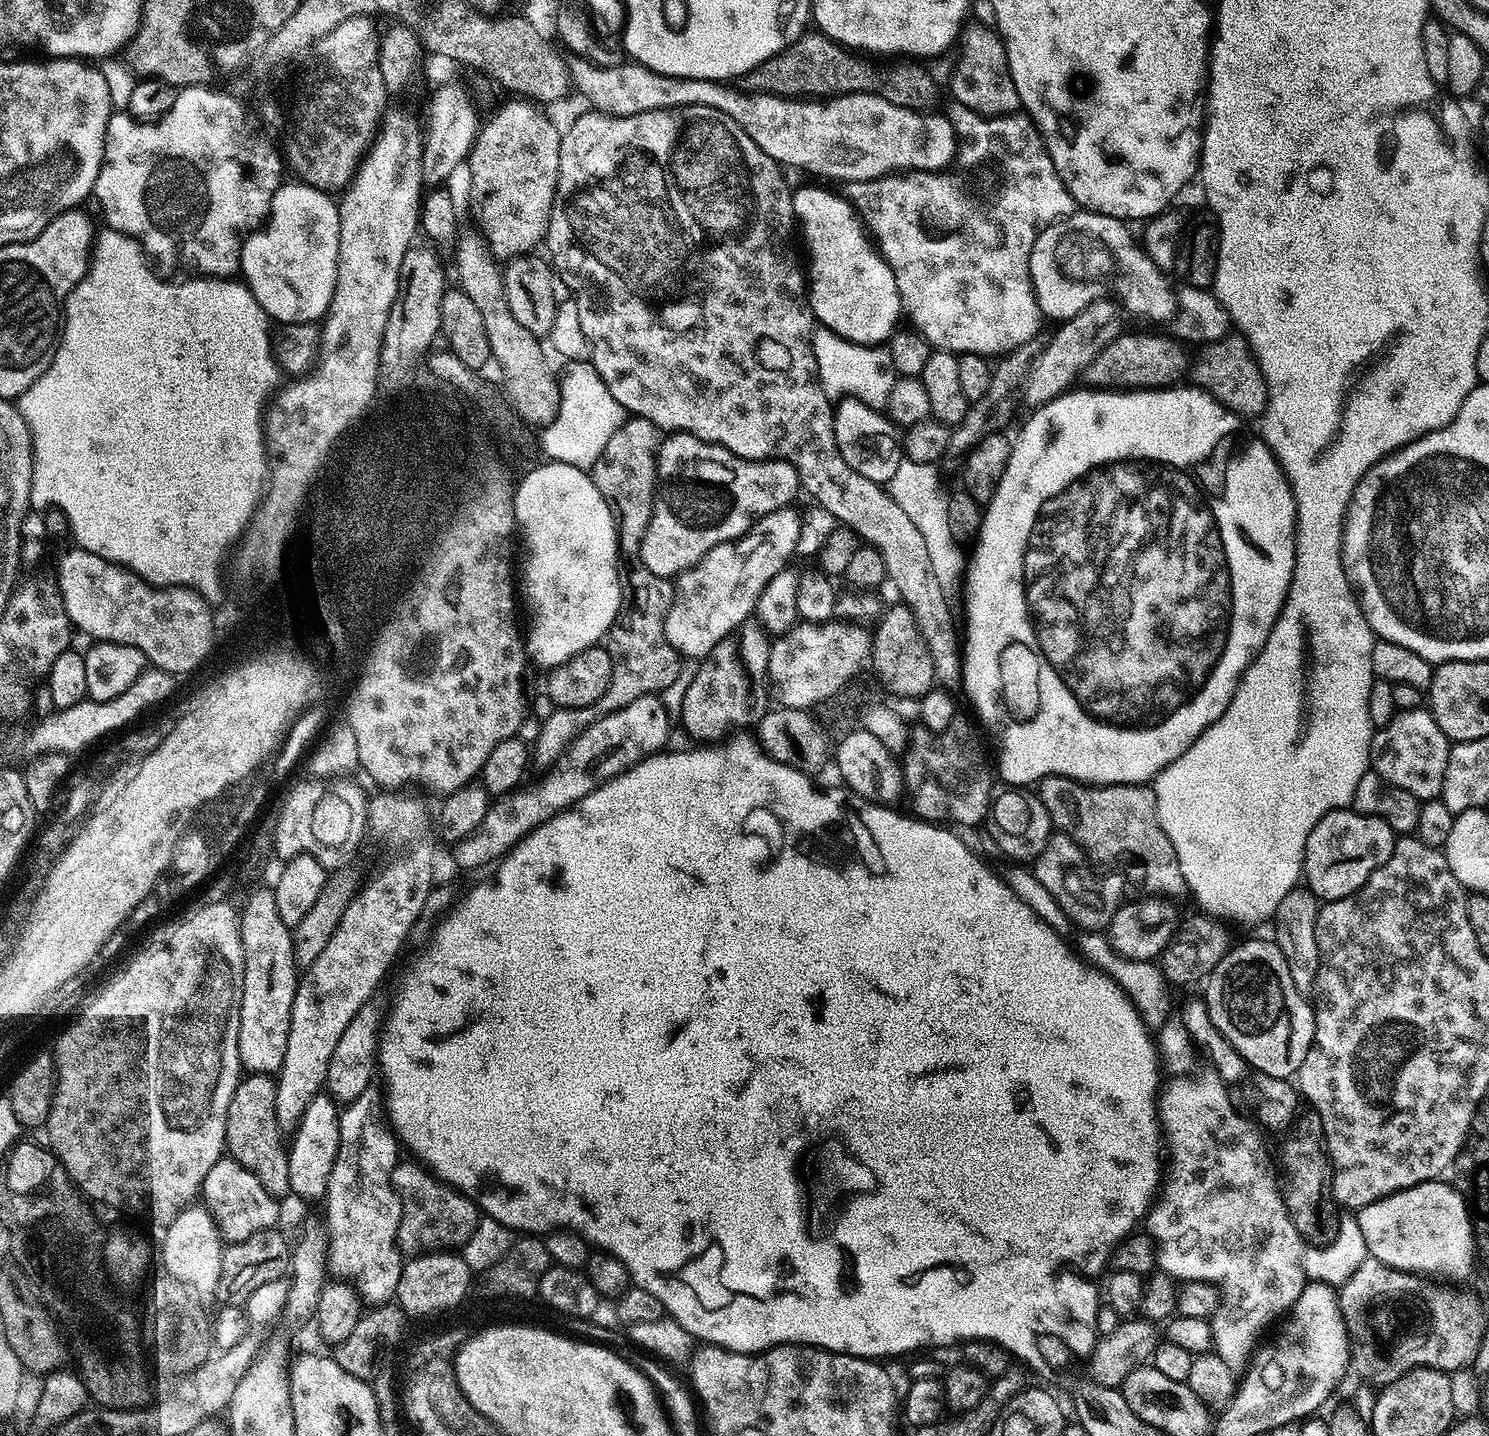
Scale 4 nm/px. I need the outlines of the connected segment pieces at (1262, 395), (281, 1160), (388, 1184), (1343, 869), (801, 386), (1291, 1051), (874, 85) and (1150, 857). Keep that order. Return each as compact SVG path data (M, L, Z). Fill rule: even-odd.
M1232 334L1223 340L1215 341L1209 348L1212 349L1201 358L1200 365L1197 368L1195 365L1195 383L1205 392L1211 393L1216 400L1231 409L1237 416L1259 417L1268 405L1269 388L1264 371L1260 368L1260 363L1256 360L1256 355L1247 340Z
M248 1074L241 1079L239 1086L234 1090L234 1098L230 1098L230 1110L226 1114L226 1138L224 1142L227 1155L242 1166L246 1166L262 1182L262 1186L266 1186L270 1195L281 1198L291 1193L286 1136L280 1131L280 1123L276 1113L276 1080L271 1075Z
M368 1088L343 1105L338 1154L323 1201L328 1211L326 1231L331 1275L354 1278L357 1291L372 1306L389 1303L395 1297L398 1278L404 1269L396 1242L402 1205L392 1185L392 1171L401 1159L402 1144L386 1115L386 1100L378 1088Z
M1341 810L1326 814L1318 822L1318 826L1314 826L1314 830L1310 830L1310 834L1306 838L1302 876L1306 881L1307 889L1320 902L1341 900L1354 894L1368 881L1370 874L1374 874L1374 870L1378 870L1388 861L1397 839L1397 833L1393 832L1391 826L1382 822L1382 818L1377 816L1367 816L1355 810Z
M682 106L681 108L663 108L662 110L654 110L653 112L643 112L642 114L634 114L633 116L605 116L595 110L588 110L585 116L580 116L567 129L563 129L560 138L560 153L558 154L558 178L556 179L556 193L552 202L552 209L549 212L548 230L544 234L542 241L543 247L548 247L546 251L547 259L552 265L552 271L561 281L567 285L571 285L571 294L579 297L580 303L580 317L579 321L584 326L584 331L588 333L591 346L593 348L592 364L597 368L598 374L602 378L602 382L610 390L610 394L624 407L625 413L631 414L633 417L649 420L654 427L663 430L665 433L671 434L674 432L689 432L692 436L697 436L700 440L705 440L711 444L721 444L726 450L730 450L736 456L741 456L747 460L785 460L786 463L792 464L794 470L800 475L800 487L806 493L809 492L813 496L815 503L819 507L829 511L836 519L837 525L843 526L847 531L855 534L861 541L864 540L868 544L873 544L874 547L880 551L878 560L884 564L885 577L896 587L896 592L899 599L907 606L907 608L914 614L914 618L918 622L918 630L922 634L922 638L926 642L926 646L930 650L930 658L934 666L934 674L936 675L935 683L945 690L956 690L962 684L962 644L958 639L958 632L956 636L956 624L952 621L952 612L948 609L948 600L944 597L945 589L943 585L937 583L936 579L932 577L932 567L930 566L930 558L926 554L926 542L922 542L922 534L918 534L918 526L914 526L914 522L910 518L910 514L906 514L906 510L900 505L899 499L891 491L885 490L881 485L870 482L870 478L862 478L862 474L858 474L858 470L854 470L850 466L846 466L846 462L840 456L839 450L836 448L834 436L832 434L832 413L834 411L833 405L830 403L830 397L824 392L823 388L818 383L816 374L816 359L812 353L812 345L810 343L812 338L812 329L814 327L814 317L812 308L808 304L808 293L806 291L806 272L802 267L801 261L798 258L790 258L790 254L786 252L786 248L774 246L770 248L768 244L762 244L760 240L760 231L754 233L754 240L748 240L750 230L754 230L754 222L750 222L752 218L748 218L750 214L750 190L748 190L748 182L746 182L746 170L742 166L742 158L744 164L754 164L754 170L762 172L770 172L770 178L766 178L768 186L782 186L782 181L786 179L785 173L781 171L775 160L772 160L762 149L756 145L750 138L750 134L746 134L746 130L742 130L742 126L738 126L738 122L734 122L734 118L730 118L730 114L722 114L722 110L714 110L710 106Z
M1274 939L1248 940L1237 948L1229 947L1222 962L1206 977L1203 988L1210 1022L1238 1050L1249 1069L1285 1081L1299 1073L1316 1039L1316 1013L1298 994L1287 960Z
M812 30L800 36L788 48L782 49L774 58L762 62L754 70L750 70L739 77L738 88L742 92L761 92L763 95L786 96L789 98L831 98L833 96L849 96L855 92L875 92L876 95L886 98L903 108L913 108L915 112L931 113L940 104L940 88L936 80L928 72L915 68L915 63L904 62L893 76L886 73L876 73L868 64L858 60L853 51L844 48L841 44L835 44L829 36Z
M1047 776L1039 781L1038 795L1052 819L1053 829L1072 837L1089 857L1094 855L1094 848L1106 848L1106 844L1114 842L1116 854L1132 858L1132 862L1120 863L1124 872L1129 868L1148 872L1148 884L1152 884L1154 894L1161 897L1185 895L1180 863L1168 856L1174 846L1162 830L1156 813L1155 787L1148 784L1085 784L1083 780L1072 780L1068 776Z

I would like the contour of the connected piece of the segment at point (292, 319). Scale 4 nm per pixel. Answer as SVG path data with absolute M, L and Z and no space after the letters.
M281 183L270 202L267 219L259 228L247 233L240 245L239 275L254 294L258 306L262 306L264 313L280 326L319 321L328 311L338 274L340 209L337 201L331 200L333 197L320 188L295 183Z

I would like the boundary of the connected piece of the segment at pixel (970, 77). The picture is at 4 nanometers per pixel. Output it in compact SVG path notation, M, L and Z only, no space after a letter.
M971 26L965 27L962 33L962 43L959 45L958 59L964 64L962 70L954 70L952 77L952 92L955 103L965 104L980 116L989 118L994 116L1011 116L1021 111L1022 105L1018 98L1018 90L1014 86L1014 78L1010 74L1008 55L1004 49L1004 41L996 43L996 54L976 54L978 46L990 46L994 42L994 30L983 28L974 30Z

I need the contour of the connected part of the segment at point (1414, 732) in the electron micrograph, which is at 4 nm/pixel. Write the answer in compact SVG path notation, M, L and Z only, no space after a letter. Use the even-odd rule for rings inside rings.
M1424 708L1399 711L1386 727L1373 733L1370 764L1388 784L1406 789L1417 800L1425 802L1439 797L1451 745L1431 711Z

